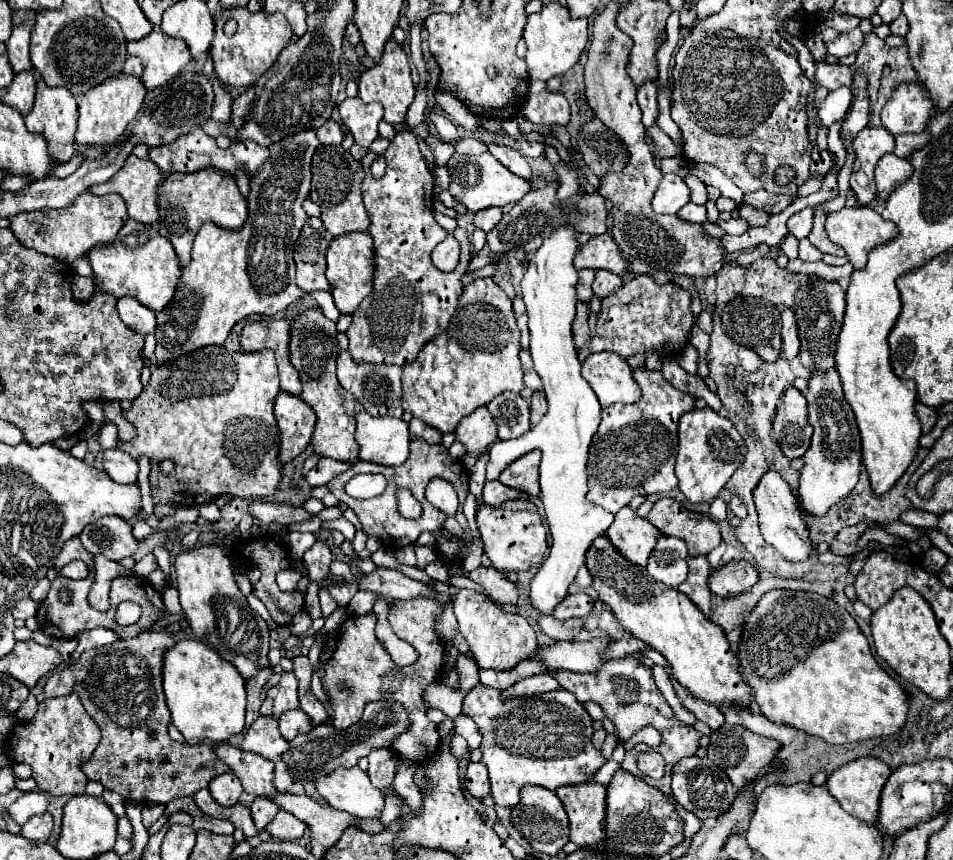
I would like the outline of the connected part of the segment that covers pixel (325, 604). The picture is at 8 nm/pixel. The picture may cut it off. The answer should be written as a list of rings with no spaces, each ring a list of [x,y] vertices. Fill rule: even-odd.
[[[325,588],[319,590],[319,598],[321,598],[321,612],[323,612],[323,618],[329,618],[335,610],[337,610],[337,602],[329,596],[329,592]]]

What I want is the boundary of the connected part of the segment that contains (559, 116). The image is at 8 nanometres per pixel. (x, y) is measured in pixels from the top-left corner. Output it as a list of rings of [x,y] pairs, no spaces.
[[[547,92],[533,94],[525,100],[523,114],[535,122],[535,124],[567,124],[569,122],[569,102],[559,92]]]

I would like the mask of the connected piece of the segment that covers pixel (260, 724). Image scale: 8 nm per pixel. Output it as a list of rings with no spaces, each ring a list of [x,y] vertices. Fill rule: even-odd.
[[[259,716],[259,720],[247,730],[241,748],[267,760],[277,760],[289,748],[289,742],[281,736],[273,716]]]

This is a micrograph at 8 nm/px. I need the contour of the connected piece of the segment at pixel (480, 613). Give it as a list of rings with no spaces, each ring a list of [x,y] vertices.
[[[465,588],[457,590],[453,608],[455,608],[457,622],[459,622],[459,632],[467,640],[481,668],[509,670],[517,662],[529,658],[537,650],[535,630],[529,626],[529,622],[519,614],[501,610],[497,604],[493,604],[487,596],[479,594],[477,590],[465,590]]]

